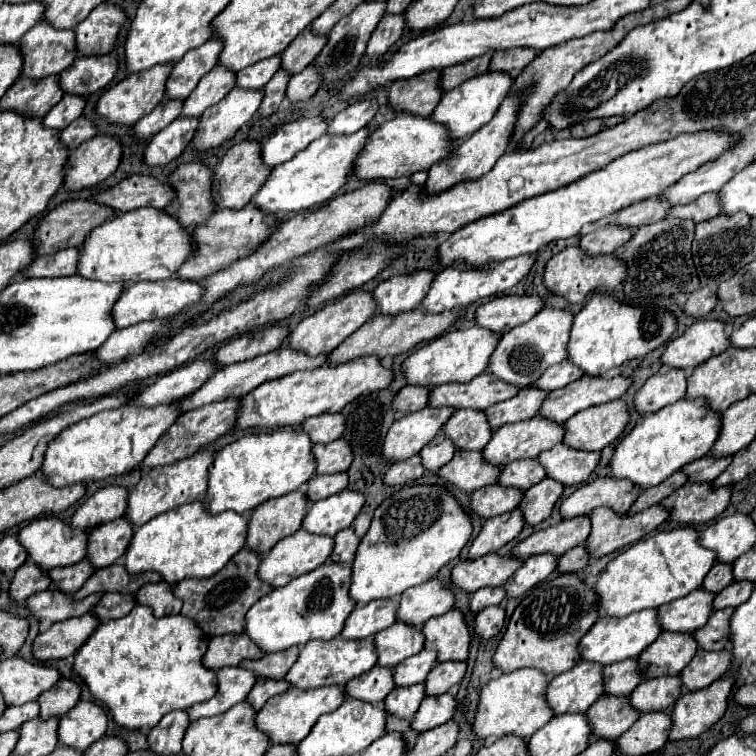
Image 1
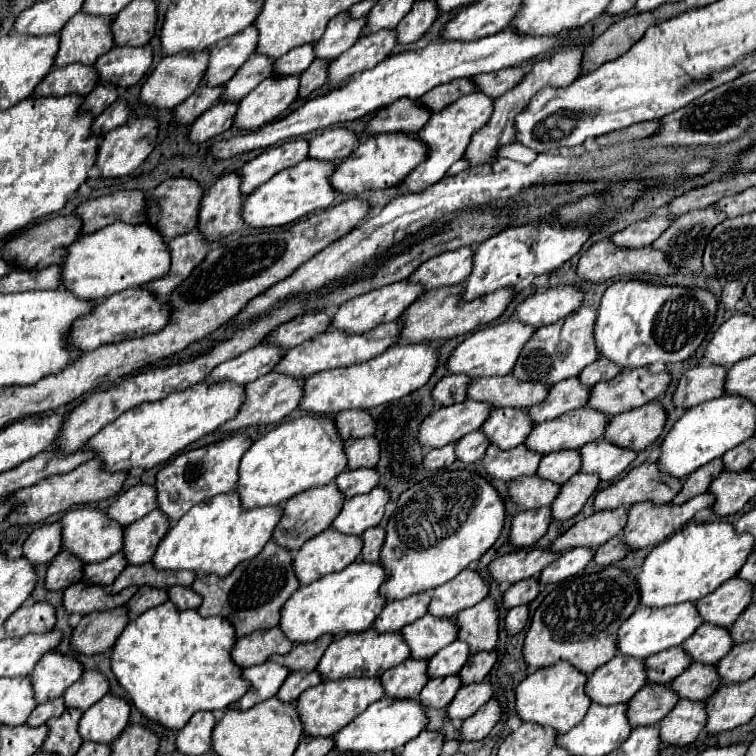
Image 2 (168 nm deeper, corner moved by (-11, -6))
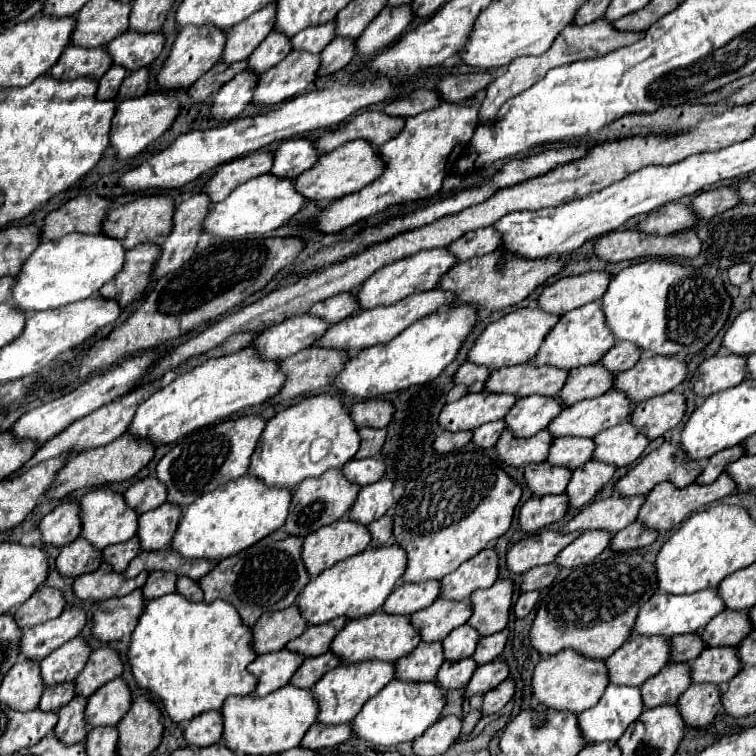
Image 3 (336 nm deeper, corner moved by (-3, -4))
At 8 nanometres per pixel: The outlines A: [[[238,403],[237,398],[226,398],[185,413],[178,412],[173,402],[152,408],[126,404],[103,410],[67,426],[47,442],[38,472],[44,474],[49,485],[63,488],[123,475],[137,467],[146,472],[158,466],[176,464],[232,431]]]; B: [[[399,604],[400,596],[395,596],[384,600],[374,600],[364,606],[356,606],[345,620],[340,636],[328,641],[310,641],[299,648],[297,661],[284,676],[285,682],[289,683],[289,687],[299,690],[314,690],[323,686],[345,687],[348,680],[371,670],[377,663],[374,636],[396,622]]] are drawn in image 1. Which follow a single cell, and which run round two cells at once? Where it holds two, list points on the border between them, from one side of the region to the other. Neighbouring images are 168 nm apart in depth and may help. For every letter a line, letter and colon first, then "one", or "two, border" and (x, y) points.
A: two, border (180, 413), (156, 440), (138, 466)
B: two, border (339, 637), (345, 639), (373, 637)

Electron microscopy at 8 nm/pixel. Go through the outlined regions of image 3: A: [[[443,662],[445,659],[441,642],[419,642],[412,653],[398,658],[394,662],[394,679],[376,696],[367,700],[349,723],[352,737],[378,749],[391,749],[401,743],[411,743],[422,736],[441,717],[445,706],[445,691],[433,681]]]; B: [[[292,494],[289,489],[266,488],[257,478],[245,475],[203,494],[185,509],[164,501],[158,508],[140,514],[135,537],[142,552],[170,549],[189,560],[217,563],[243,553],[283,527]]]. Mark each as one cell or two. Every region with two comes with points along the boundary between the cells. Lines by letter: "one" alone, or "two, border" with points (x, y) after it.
A: two, border (394, 679), (402, 681), (433, 681)
B: two, border (183, 509), (175, 529), (167, 548)

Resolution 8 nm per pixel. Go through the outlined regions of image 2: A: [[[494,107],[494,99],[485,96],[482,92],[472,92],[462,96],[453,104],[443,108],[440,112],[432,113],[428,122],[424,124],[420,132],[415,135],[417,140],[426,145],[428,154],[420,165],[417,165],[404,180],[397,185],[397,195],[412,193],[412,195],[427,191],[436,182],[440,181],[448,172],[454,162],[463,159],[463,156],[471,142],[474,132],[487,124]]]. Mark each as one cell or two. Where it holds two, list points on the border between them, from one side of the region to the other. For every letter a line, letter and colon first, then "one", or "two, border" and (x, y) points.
A: one

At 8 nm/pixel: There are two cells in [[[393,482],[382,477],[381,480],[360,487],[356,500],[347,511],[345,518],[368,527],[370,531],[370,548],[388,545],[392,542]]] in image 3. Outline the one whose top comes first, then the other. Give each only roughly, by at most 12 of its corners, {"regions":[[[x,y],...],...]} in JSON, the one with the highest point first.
{"regions":[[[385,477],[360,487],[345,518],[364,526],[395,507]],[[393,509],[367,525],[370,548],[392,542]]]}

